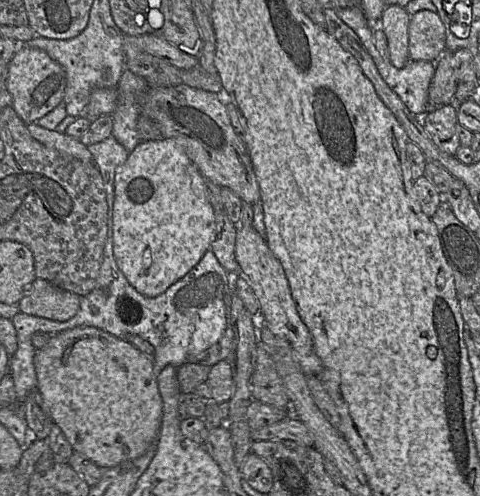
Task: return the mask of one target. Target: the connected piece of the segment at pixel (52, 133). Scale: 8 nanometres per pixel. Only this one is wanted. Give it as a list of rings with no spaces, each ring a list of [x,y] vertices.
[[[36,123],[27,125],[31,136],[43,145],[71,155],[83,162],[94,163],[92,154],[80,140],[74,139],[65,133],[57,132],[56,130],[48,130]]]

